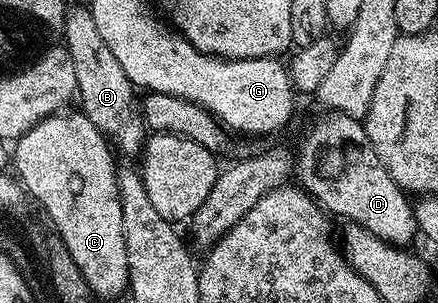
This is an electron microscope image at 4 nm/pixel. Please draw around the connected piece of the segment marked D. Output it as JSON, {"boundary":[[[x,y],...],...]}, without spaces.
{"boundary":[[[330,112],[325,117],[314,135],[298,146],[296,174],[302,177],[302,189],[331,215],[339,214],[347,223],[368,228],[372,236],[378,236],[389,246],[409,247],[409,242],[420,234],[414,207],[406,191],[392,180],[388,168],[380,164],[380,156],[376,156],[376,148],[368,140],[365,125],[343,114]]]}

